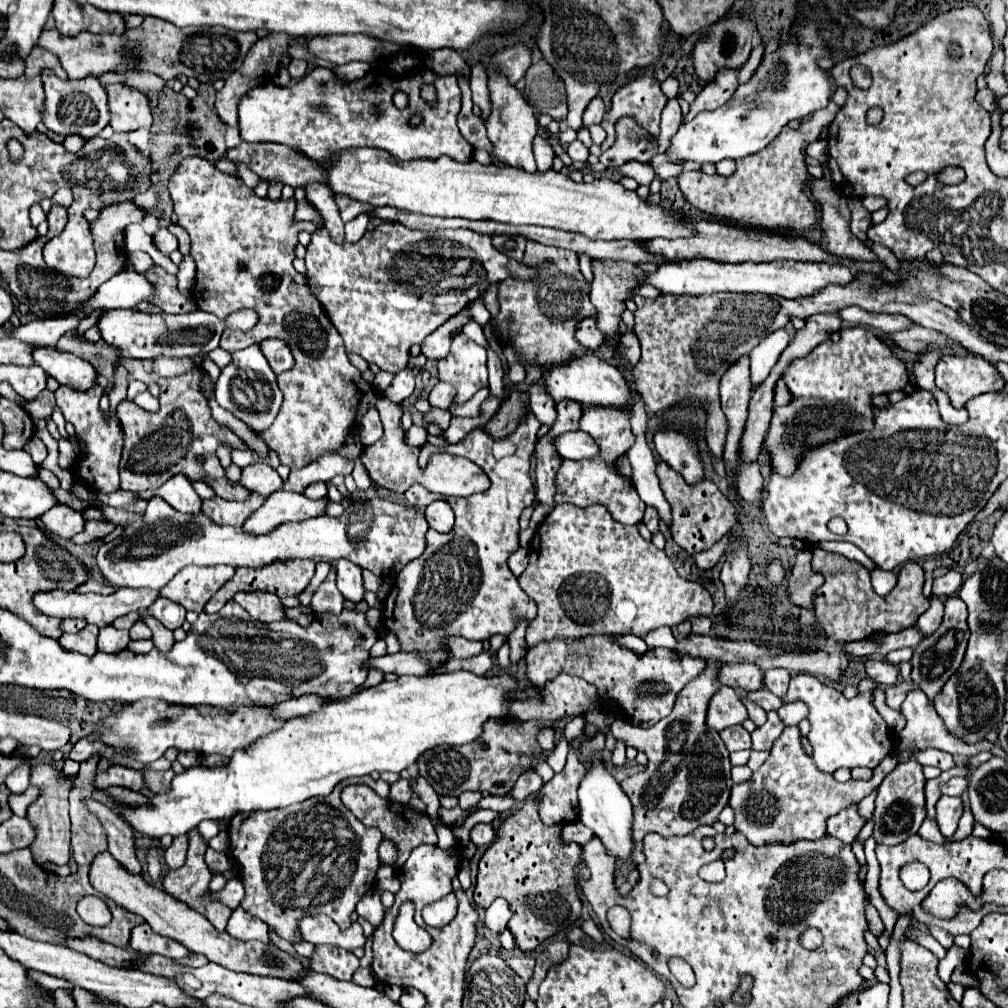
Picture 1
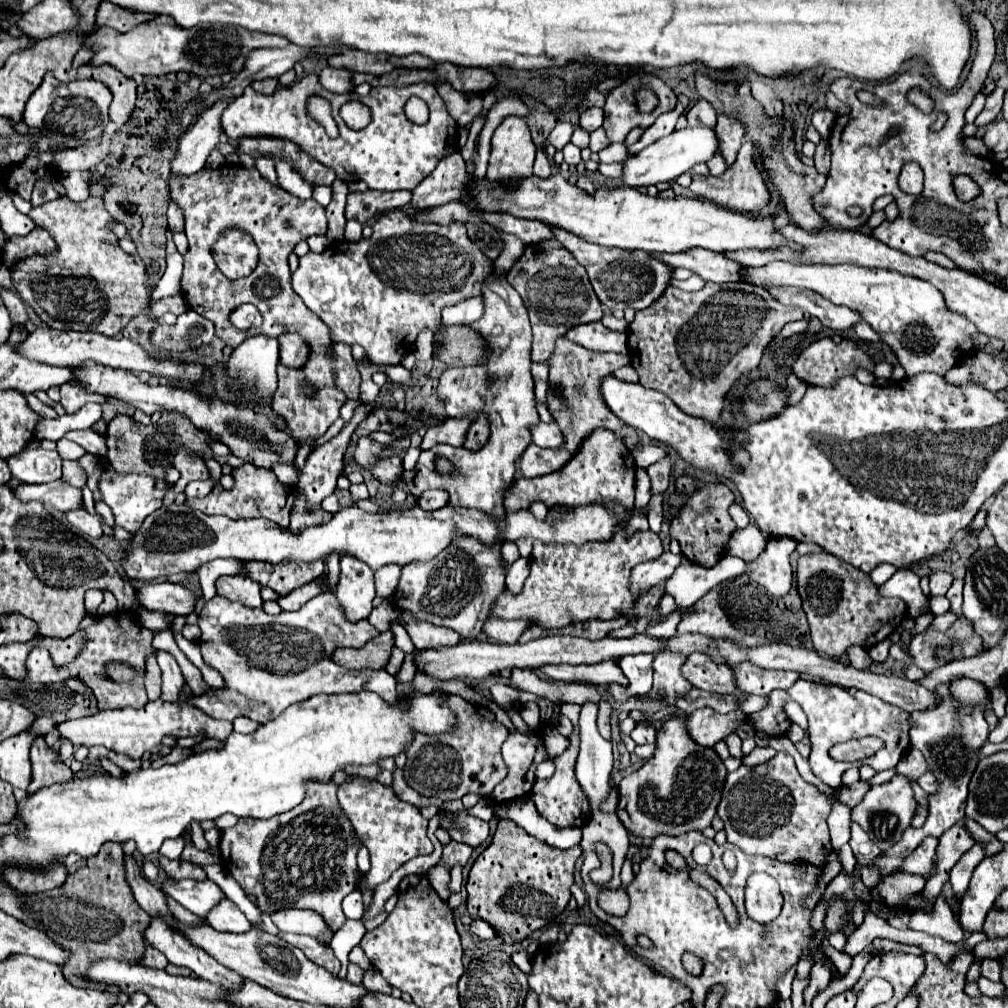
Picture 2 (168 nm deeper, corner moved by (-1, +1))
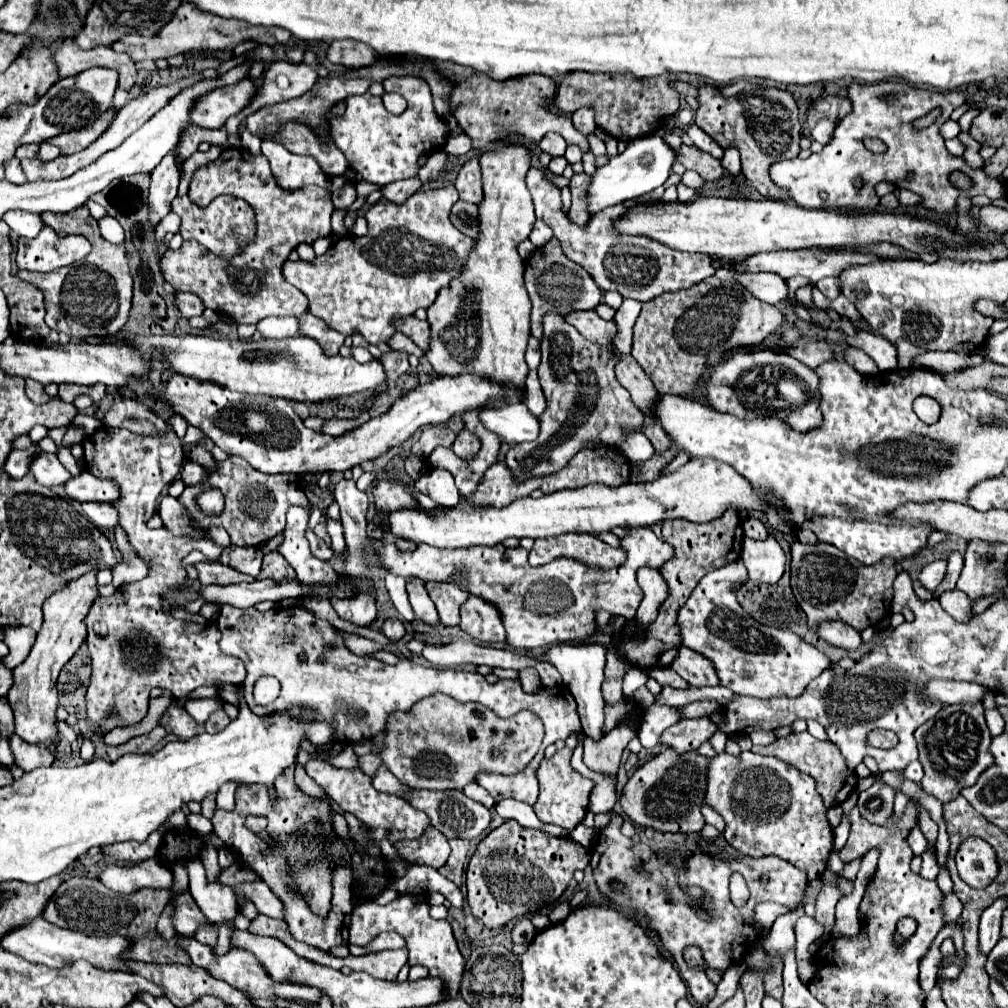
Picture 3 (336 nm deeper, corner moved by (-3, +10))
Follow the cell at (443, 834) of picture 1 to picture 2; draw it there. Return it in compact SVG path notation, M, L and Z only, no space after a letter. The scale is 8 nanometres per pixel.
M438 862L436 866L432 866L428 872L426 872L430 884L434 886L434 890L438 892L438 896L442 900L448 900L450 898L450 890L448 890L448 884L450 884L450 868L444 864L444 862Z

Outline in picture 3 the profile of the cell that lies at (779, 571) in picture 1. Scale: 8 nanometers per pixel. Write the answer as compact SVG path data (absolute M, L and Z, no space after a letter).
M772 535L766 537L766 541L744 537L740 559L748 569L748 577L758 583L776 583L782 577L786 565L784 551Z

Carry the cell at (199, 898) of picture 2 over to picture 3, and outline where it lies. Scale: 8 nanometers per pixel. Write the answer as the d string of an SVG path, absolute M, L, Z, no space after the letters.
M154 857L132 867L106 865L98 879L112 891L118 893L136 893L136 889L152 887L152 889L170 889L174 883L174 875Z

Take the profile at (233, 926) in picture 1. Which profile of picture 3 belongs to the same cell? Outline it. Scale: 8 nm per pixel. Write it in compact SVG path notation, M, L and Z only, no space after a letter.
M198 859L188 861L188 875L190 875L190 893L194 901L200 905L202 913L208 917L208 921L218 925L238 915L234 889L220 881L208 881L204 865Z

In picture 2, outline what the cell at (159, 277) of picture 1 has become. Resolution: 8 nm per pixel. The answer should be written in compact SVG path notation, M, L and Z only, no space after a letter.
M62 196L38 208L32 208L30 218L34 218L36 224L40 224L50 232L50 236L58 246L58 254L50 254L50 258L42 258L40 254L36 254L34 258L24 258L22 262L16 262L10 268L10 272L18 296L50 328L58 328L58 330L70 328L70 330L86 332L90 330L90 326L94 326L96 332L114 336L130 322L130 318L142 312L142 306L148 306L152 288L148 284L150 274L146 272L146 264L140 258L132 258L118 246L118 236L108 228L108 222L114 222L114 218L106 214L102 206L102 198L88 198L82 204L72 204L70 198Z

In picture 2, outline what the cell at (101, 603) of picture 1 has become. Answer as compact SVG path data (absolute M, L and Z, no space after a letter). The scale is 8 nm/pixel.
M172 582L146 584L136 590L136 602L146 610L164 610L176 616L186 616L194 610L198 598L184 586Z

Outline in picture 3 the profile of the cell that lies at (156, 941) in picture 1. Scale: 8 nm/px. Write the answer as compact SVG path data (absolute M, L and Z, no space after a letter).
M184 937L180 941L180 945L188 951L188 955L192 957L192 963L194 965L204 967L204 969L210 969L212 971L212 977L222 979L228 985L232 985L232 987L248 993L248 995L254 995L254 997L270 997L270 999L272 997L279 997L288 999L288 1001L304 1001L308 1005L316 1005L320 1001L320 997L322 997L320 989L316 989L312 985L292 985L290 981L272 981L272 977L268 977L266 969L260 965L260 961L256 961L256 957L252 957L252 953L248 953L248 951L230 949L226 955L214 957L212 947L198 943L194 937Z

